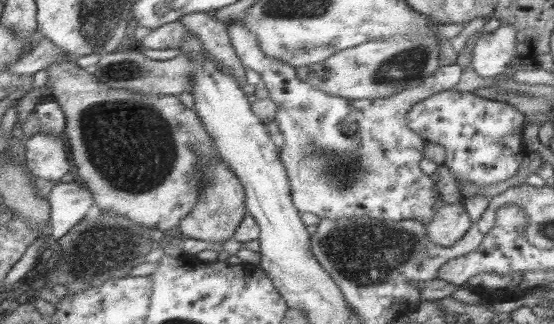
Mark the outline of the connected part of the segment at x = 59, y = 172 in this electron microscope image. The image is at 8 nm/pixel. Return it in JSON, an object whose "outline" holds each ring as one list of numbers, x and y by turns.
{"outline":[[42,131,27,141,28,167,37,178,59,181,71,174,71,159,61,135]]}

